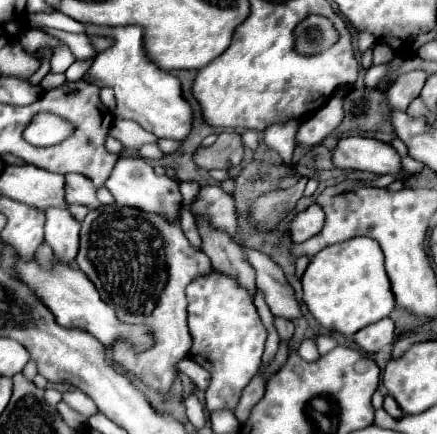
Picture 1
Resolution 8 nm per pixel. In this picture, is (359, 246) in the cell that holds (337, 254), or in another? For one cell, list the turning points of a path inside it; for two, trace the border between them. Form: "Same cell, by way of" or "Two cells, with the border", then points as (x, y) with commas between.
Same cell, by way of (348, 250)

